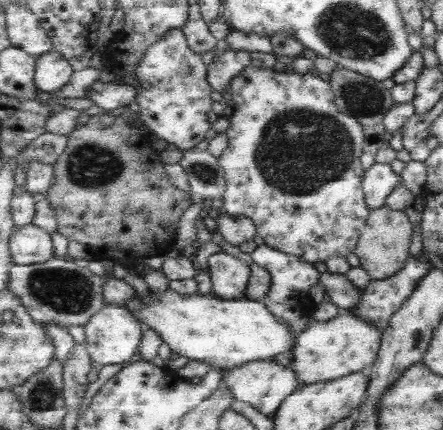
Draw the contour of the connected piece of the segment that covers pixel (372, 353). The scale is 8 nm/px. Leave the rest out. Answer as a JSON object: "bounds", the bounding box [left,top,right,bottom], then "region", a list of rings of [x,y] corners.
{"bounds":[291,310,384,385],"region":[[[342,310],[332,320],[313,320],[308,325],[306,331],[298,336],[292,350],[293,359],[291,368],[295,369],[299,376],[299,383],[302,385],[316,384],[319,382],[334,380],[348,376],[368,366],[372,366],[379,355],[379,350],[383,340],[384,330],[371,324],[371,321],[364,320],[363,317],[356,316],[352,310]]]}

